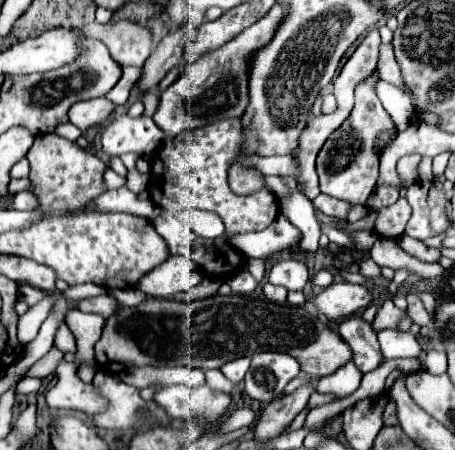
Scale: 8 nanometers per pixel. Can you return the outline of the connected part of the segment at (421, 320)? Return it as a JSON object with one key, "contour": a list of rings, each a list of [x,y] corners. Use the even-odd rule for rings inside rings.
{"contour":[[[407,296],[407,304],[409,304],[407,306],[407,314],[411,316],[411,320],[415,324],[419,324],[419,326],[427,326],[431,318],[429,318],[429,314],[427,314],[421,298],[419,296]]]}

